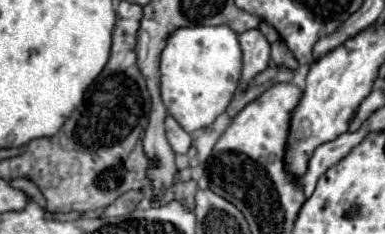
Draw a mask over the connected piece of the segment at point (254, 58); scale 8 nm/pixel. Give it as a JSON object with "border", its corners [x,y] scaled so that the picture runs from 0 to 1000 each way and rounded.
{"border":[[[670,124],[634,132],[618,167],[623,167],[629,226],[634,226],[634,286],[629,286],[629,338],[623,338],[618,380],[639,380],[639,363],[670,312],[701,286],[701,192]]]}

